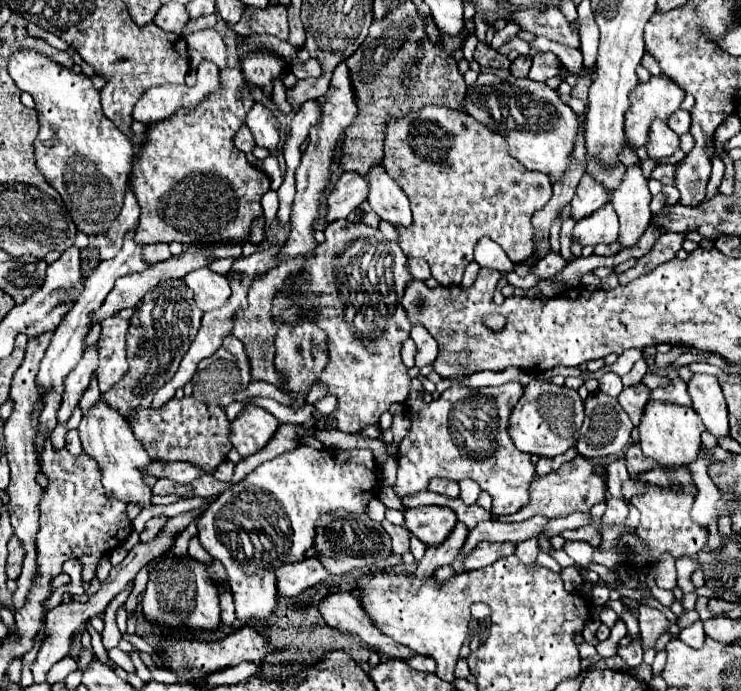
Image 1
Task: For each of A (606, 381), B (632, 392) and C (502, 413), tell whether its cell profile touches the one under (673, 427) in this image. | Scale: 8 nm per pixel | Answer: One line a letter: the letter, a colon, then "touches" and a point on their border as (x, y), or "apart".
A: apart
B: touches (641, 412)
C: apart

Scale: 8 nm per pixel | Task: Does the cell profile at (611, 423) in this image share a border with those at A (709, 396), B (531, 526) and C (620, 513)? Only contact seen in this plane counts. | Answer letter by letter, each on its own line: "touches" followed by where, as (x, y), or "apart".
A: apart
B: apart
C: apart

